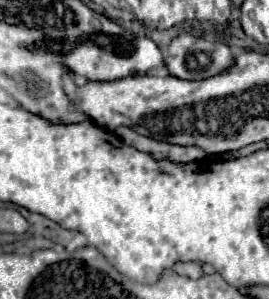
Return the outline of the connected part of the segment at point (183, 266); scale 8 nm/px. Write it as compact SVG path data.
M176 263L174 271L178 275L186 275L190 279L200 279L204 275L204 271L202 271L202 267L198 263Z

